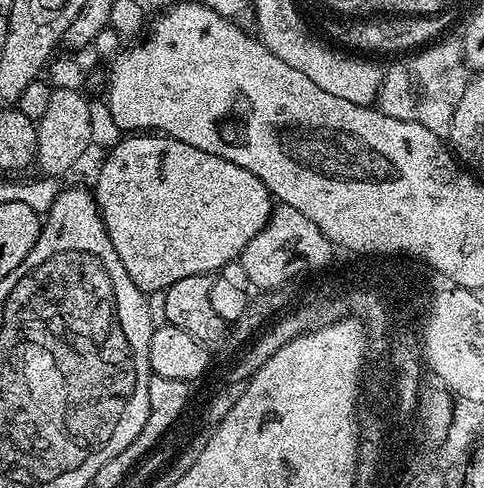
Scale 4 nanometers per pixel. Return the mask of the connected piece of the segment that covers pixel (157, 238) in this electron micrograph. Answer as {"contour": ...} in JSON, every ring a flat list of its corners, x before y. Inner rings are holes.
{"contour":[[133,132,109,150,101,171,97,174,97,187,91,193,97,200,107,236,127,268,127,276,146,292,163,292,175,280,196,274,212,275,220,272,228,262,240,259,251,240,267,224,273,213,275,199,255,176,231,160,199,152,183,140,167,138,156,132]]}

